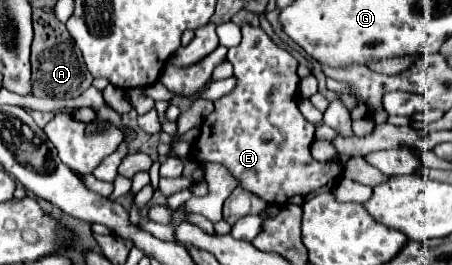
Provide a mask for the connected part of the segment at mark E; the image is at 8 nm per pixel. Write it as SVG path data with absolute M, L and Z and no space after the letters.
M244 22L244 24L240 26L240 30L242 30L242 42L240 42L238 46L234 46L234 48L228 50L228 60L230 60L232 66L234 66L234 76L238 78L238 86L236 86L230 94L226 94L226 96L222 96L220 100L214 102L214 112L212 112L212 114L204 120L204 124L200 126L200 136L198 136L196 144L194 144L194 148L196 148L196 152L198 152L198 156L200 156L202 160L212 160L212 162L224 164L224 166L240 180L240 186L242 186L244 190L260 196L264 202L268 202L268 204L298 204L298 206L302 206L304 202L312 200L316 194L322 194L322 192L332 190L334 184L336 184L336 180L338 180L338 176L340 176L340 170L338 170L336 166L328 166L328 162L316 162L316 160L312 158L312 154L310 154L310 140L314 140L314 126L312 126L312 124L300 114L300 110L298 110L298 102L296 102L298 82L300 82L300 78L298 78L298 74L296 74L298 62L296 62L286 50L278 48L278 46L268 38L268 34L266 34L262 28L256 28L256 26L248 24L248 22Z

